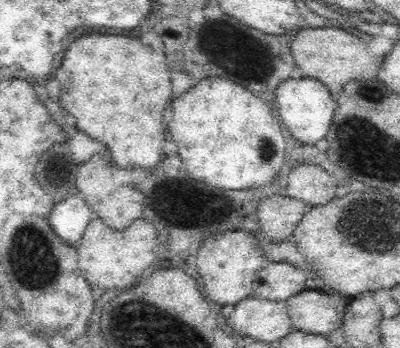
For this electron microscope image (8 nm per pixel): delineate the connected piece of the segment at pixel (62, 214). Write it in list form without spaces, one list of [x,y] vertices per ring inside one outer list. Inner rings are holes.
[[[79,194],[54,203],[48,222],[65,243],[77,246],[87,225],[91,224],[91,219],[97,217]]]

